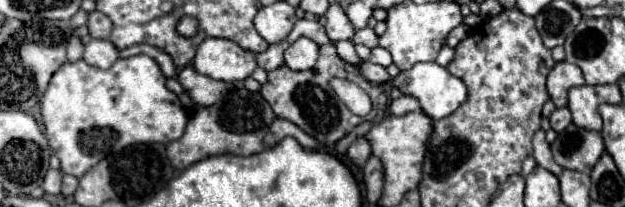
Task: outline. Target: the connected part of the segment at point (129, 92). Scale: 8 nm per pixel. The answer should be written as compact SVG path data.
M135 55L129 59L117 59L111 69L97 69L83 59L77 63L65 63L51 79L43 99L41 115L45 121L45 135L61 161L61 171L81 177L89 167L97 165L107 153L117 153L135 143L169 143L183 135L189 121L187 111L181 107L175 93L165 87L165 77L153 59L147 55Z

